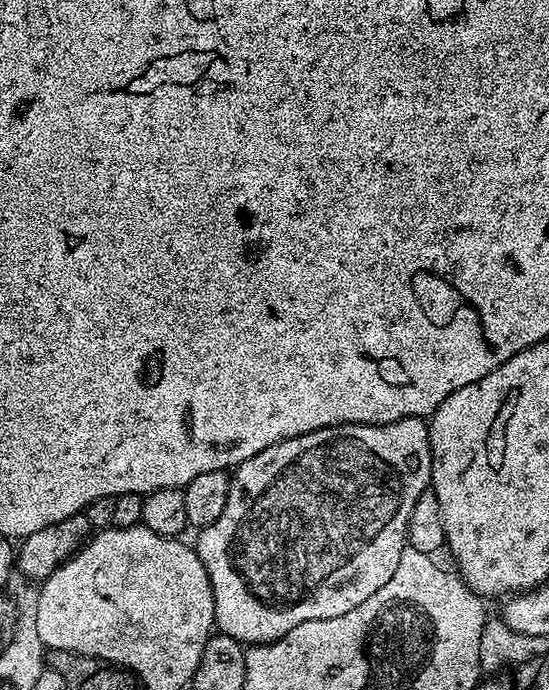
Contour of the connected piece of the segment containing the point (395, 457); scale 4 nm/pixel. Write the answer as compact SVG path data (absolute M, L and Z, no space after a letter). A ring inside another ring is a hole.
M411 416L405 420L399 420L393 424L338 424L335 428L319 428L313 432L307 432L301 436L295 436L289 440L279 440L274 446L270 446L266 450L262 450L258 454L254 454L254 458L243 460L237 464L230 476L230 490L226 498L226 506L222 510L222 514L218 514L218 518L214 522L210 522L210 526L199 529L197 540L194 540L194 547L198 558L202 562L202 566L206 566L206 574L210 578L210 586L214 590L214 614L216 615L216 628L221 633L235 640L239 640L245 646L255 646L257 644L270 644L273 640L282 638L290 630L294 630L294 626L302 626L302 622L314 622L322 618L338 618L342 614L346 614L350 610L354 610L354 606L362 606L362 602L366 602L366 598L370 598L370 594L374 594L374 590L382 590L382 586L386 586L386 582L390 582L390 578L394 578L394 570L398 570L398 562L402 558L406 541L408 539L408 523L410 522L411 511L414 510L414 504L423 491L430 488L432 483L432 451L430 450L430 438L428 437L428 424L421 417ZM364 464L380 464L380 472L376 472L376 480L372 480L372 472L368 472L368 468L364 468ZM364 484L376 484L376 488L372 488L372 492L376 492L376 504L364 504L364 500L368 500L368 488L364 488Z

